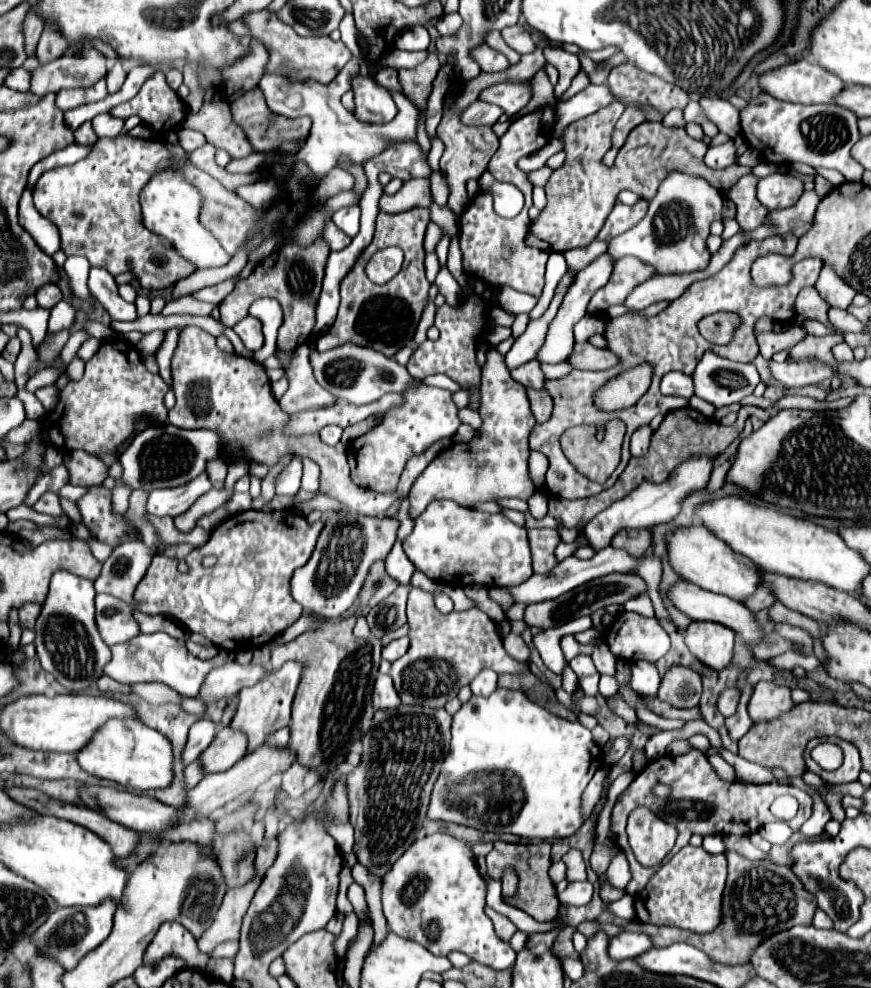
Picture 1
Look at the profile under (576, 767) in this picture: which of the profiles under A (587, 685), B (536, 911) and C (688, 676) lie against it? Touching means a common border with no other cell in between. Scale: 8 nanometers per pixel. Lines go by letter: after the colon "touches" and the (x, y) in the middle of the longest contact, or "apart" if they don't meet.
A: apart
B: touches (538, 840)
C: apart

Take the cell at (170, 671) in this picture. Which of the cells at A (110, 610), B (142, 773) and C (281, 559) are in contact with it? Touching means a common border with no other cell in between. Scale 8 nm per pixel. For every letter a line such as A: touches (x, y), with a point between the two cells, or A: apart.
A: touches (124, 641)
B: apart
C: touches (227, 651)

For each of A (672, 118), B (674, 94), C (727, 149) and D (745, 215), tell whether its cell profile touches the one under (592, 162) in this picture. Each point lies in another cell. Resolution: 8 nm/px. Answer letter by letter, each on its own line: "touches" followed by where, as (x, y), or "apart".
A: touches (671, 126)
B: touches (616, 120)
C: touches (714, 168)
D: touches (736, 180)

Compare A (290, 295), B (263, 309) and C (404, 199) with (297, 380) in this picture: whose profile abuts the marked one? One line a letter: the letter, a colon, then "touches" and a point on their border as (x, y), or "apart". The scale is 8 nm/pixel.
A: touches (300, 346)
B: touches (268, 356)
C: apart

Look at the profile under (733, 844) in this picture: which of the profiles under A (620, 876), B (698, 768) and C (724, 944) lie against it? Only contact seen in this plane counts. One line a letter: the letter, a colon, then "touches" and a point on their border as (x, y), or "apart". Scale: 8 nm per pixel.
A: apart
B: touches (735, 835)
C: touches (747, 857)

